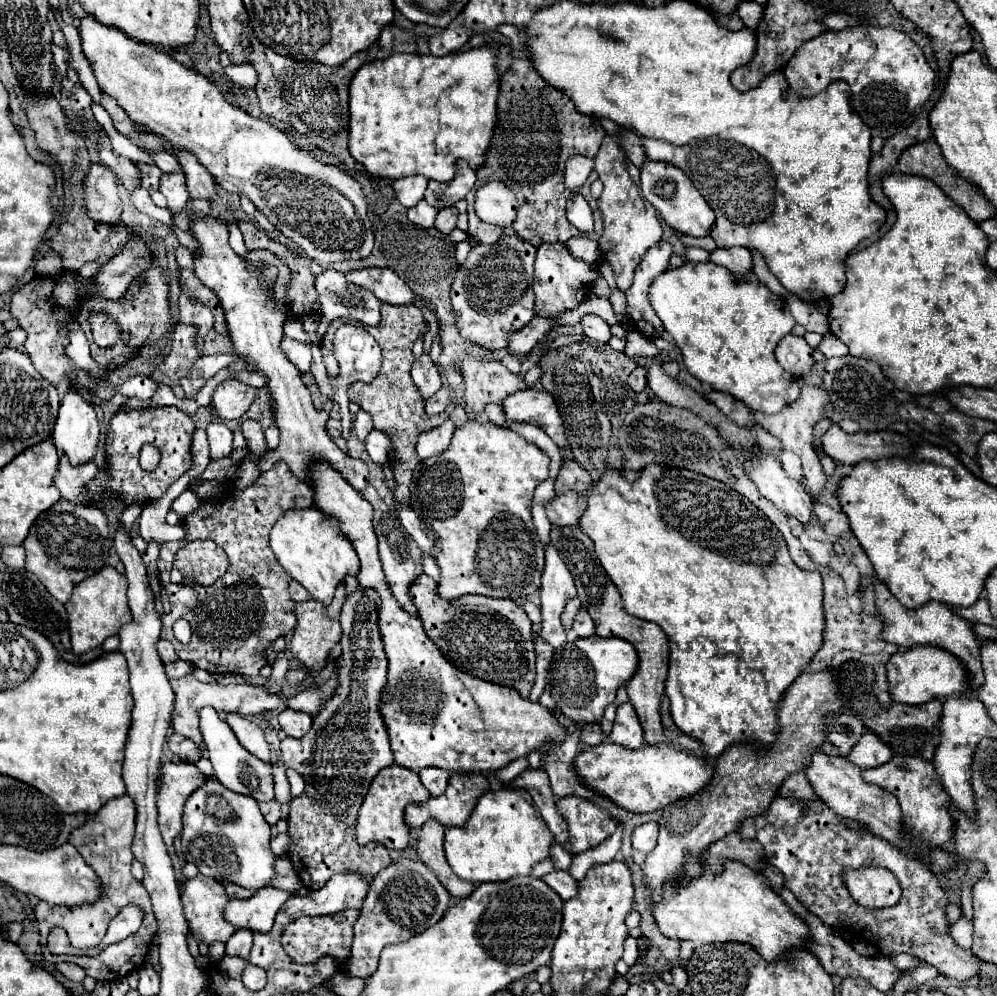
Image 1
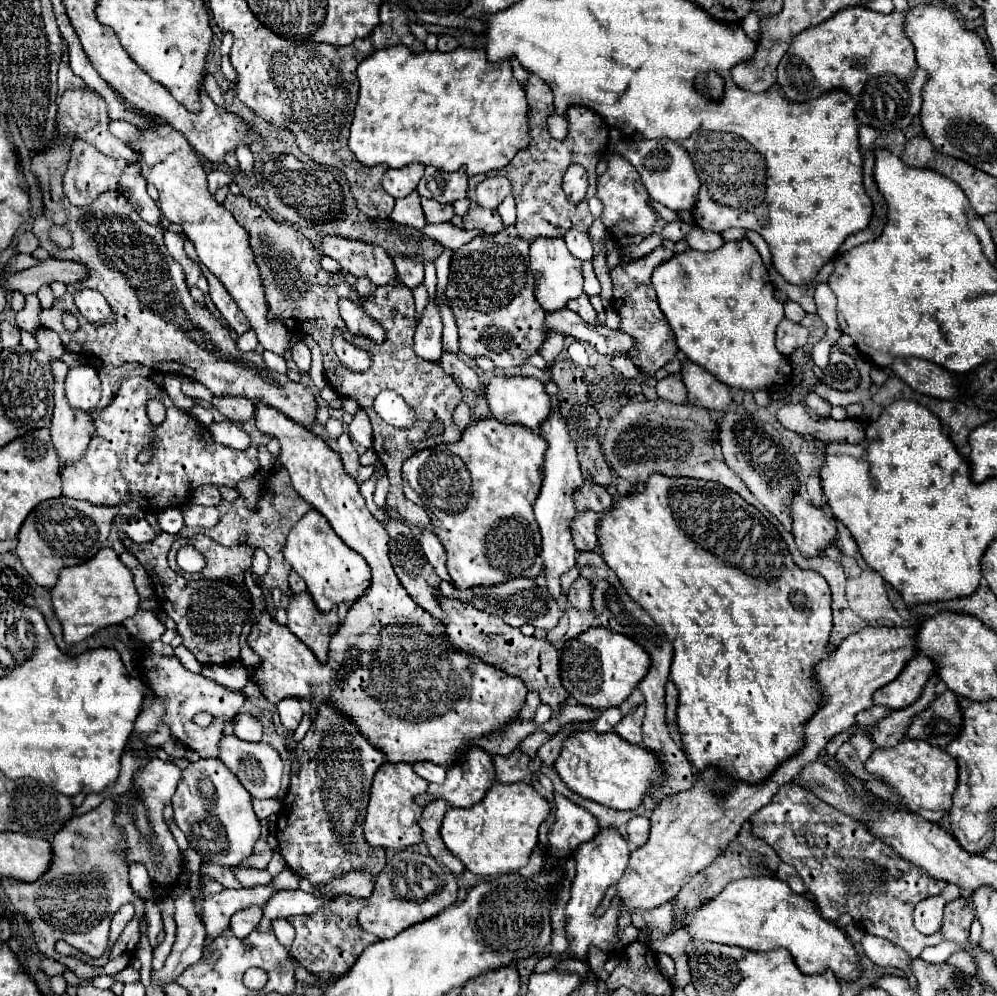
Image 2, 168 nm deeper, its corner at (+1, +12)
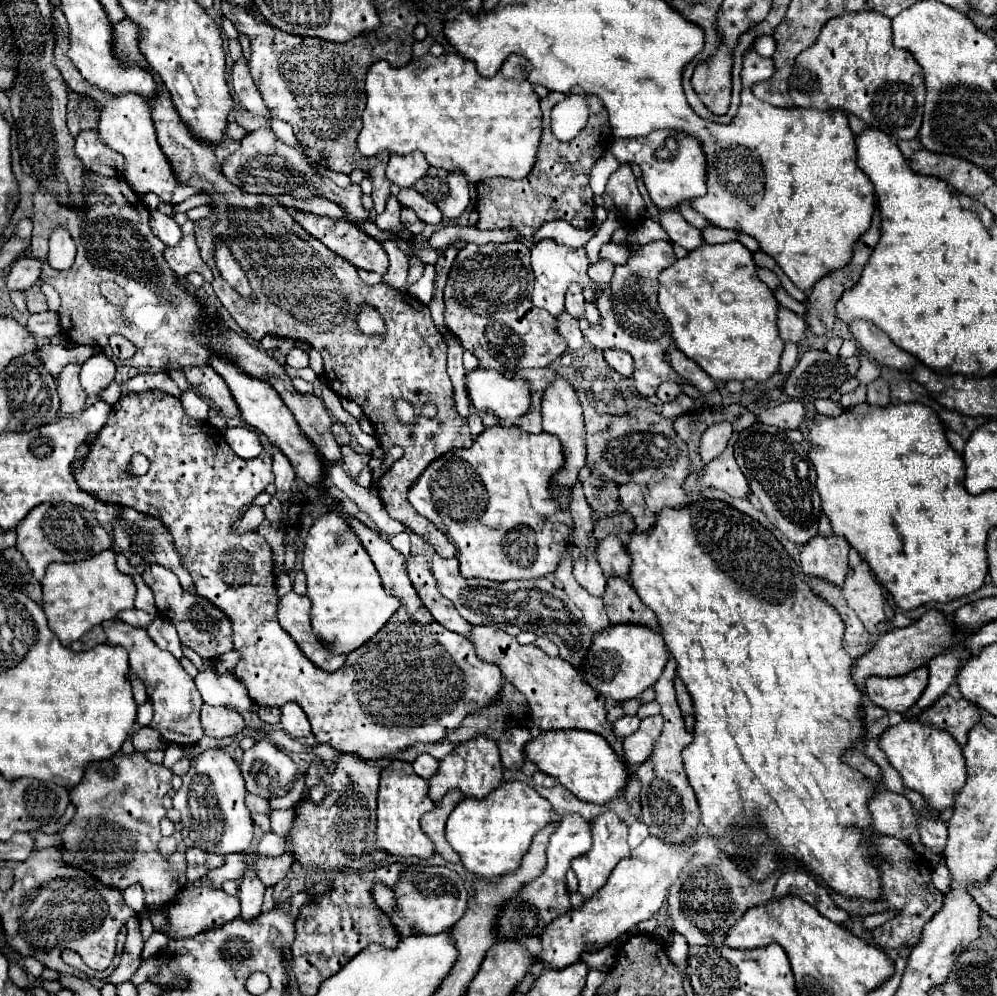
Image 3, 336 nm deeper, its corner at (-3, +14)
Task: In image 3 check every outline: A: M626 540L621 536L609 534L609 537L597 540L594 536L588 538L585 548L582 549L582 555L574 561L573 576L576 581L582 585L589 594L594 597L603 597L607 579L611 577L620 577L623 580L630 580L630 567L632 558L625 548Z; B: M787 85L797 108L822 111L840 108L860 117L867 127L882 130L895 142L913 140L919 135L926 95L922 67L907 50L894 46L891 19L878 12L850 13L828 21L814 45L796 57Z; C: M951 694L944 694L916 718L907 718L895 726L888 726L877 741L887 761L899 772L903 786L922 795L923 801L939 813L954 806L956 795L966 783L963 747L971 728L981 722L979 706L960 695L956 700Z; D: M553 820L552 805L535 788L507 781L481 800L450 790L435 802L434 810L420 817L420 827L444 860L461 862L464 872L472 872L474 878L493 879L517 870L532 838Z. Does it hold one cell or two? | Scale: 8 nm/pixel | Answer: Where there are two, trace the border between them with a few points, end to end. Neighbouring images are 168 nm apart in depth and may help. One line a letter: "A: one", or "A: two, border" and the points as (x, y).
A: two, border (599, 541), (595, 547), (594, 556), (603, 575), (607, 578)
B: one
C: two, border (916, 717), (919, 721), (935, 724), (945, 729), (962, 747)
D: two, border (465, 797), (447, 816), (444, 825), (444, 837), (461, 861)

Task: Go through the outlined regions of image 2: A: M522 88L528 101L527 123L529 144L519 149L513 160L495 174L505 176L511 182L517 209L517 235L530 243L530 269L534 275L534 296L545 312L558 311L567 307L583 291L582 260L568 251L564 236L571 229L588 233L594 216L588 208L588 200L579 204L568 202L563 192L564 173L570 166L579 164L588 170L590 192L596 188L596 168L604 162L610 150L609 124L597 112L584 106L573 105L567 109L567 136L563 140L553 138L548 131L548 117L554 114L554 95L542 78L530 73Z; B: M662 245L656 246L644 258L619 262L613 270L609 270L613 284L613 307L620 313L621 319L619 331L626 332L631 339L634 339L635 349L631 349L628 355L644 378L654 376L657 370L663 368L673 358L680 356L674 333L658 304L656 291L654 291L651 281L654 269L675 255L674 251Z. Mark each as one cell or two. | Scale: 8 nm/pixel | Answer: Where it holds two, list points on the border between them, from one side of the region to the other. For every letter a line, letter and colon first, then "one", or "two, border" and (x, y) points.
A: two, border (563, 237), (540, 235), (530, 243)
B: one

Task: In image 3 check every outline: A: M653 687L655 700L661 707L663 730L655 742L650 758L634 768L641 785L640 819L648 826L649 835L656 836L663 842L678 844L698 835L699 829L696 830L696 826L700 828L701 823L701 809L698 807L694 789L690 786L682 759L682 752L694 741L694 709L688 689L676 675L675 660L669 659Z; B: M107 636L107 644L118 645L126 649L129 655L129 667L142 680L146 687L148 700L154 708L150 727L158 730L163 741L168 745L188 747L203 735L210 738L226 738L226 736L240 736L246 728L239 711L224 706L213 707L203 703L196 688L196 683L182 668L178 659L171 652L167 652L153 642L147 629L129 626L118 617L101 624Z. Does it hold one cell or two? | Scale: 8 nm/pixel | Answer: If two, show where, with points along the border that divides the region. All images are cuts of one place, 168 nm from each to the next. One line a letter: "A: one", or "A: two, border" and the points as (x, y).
A: two, border (675, 674), (672, 681), (675, 697), (684, 726), (692, 733)
B: two, border (203, 703), (198, 714), (200, 730), (203, 734)

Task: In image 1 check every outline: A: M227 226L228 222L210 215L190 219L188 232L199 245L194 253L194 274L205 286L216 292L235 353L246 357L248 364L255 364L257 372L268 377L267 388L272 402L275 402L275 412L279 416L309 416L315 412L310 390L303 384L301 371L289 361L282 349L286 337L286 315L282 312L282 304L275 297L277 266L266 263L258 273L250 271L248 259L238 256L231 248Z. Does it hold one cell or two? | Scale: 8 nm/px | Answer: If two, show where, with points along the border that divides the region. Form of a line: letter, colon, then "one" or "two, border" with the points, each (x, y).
A: one

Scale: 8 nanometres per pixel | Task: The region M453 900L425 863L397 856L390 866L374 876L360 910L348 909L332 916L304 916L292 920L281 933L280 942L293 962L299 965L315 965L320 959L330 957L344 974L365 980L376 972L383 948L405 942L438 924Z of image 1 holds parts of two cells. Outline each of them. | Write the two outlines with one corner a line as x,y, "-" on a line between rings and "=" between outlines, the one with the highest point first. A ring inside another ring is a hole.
397,856
391,865
378,872
370,883
359,919
354,924
351,957
346,967
342,968
342,972
359,979
369,978
377,970
383,948
405,942
438,924
453,900
435,872
425,863
=
342,910
332,916
307,917
292,920
281,933
280,942
284,951
299,965
315,965
324,957
335,961
340,970
346,967
351,957
354,940
354,924
359,919
360,910

